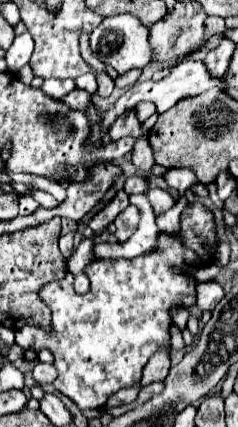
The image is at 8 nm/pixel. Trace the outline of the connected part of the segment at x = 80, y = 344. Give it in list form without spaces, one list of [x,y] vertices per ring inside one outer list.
[[[200,203],[186,205],[180,217],[180,237],[170,237],[166,233],[160,235],[158,247],[152,253],[134,259],[96,259],[86,267],[86,275],[90,277],[90,291],[78,295],[72,287],[72,275],[68,273],[64,279],[48,283],[40,297],[52,309],[52,325],[50,329],[38,329],[32,325],[24,325],[16,331],[16,343],[22,349],[50,349],[54,353],[54,365],[58,369],[58,379],[54,387],[70,397],[80,411],[98,409],[114,395],[118,389],[126,385],[134,385],[142,377],[142,369],[148,359],[156,353],[158,347],[170,345],[170,305],[182,303],[186,309],[196,303],[196,281],[190,275],[176,273],[176,267],[200,267],[212,263],[212,249],[218,243],[214,231],[214,215]]]

